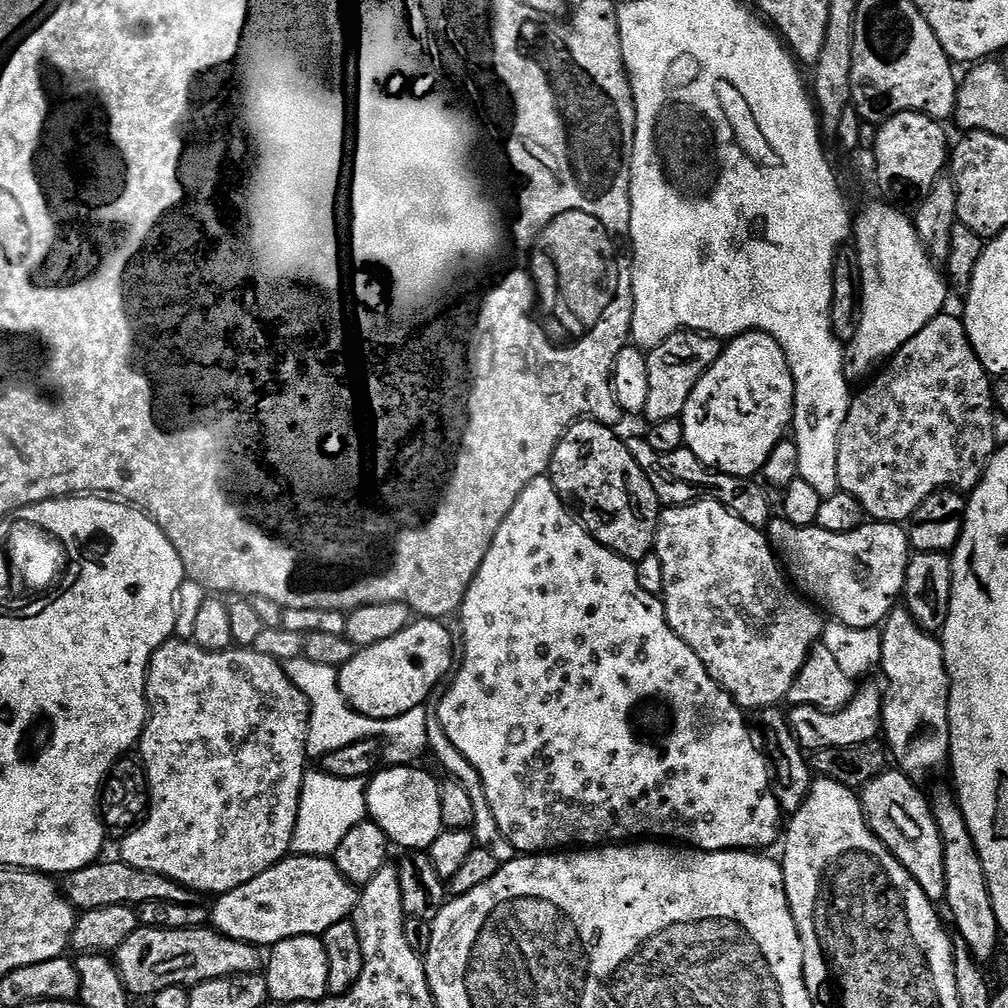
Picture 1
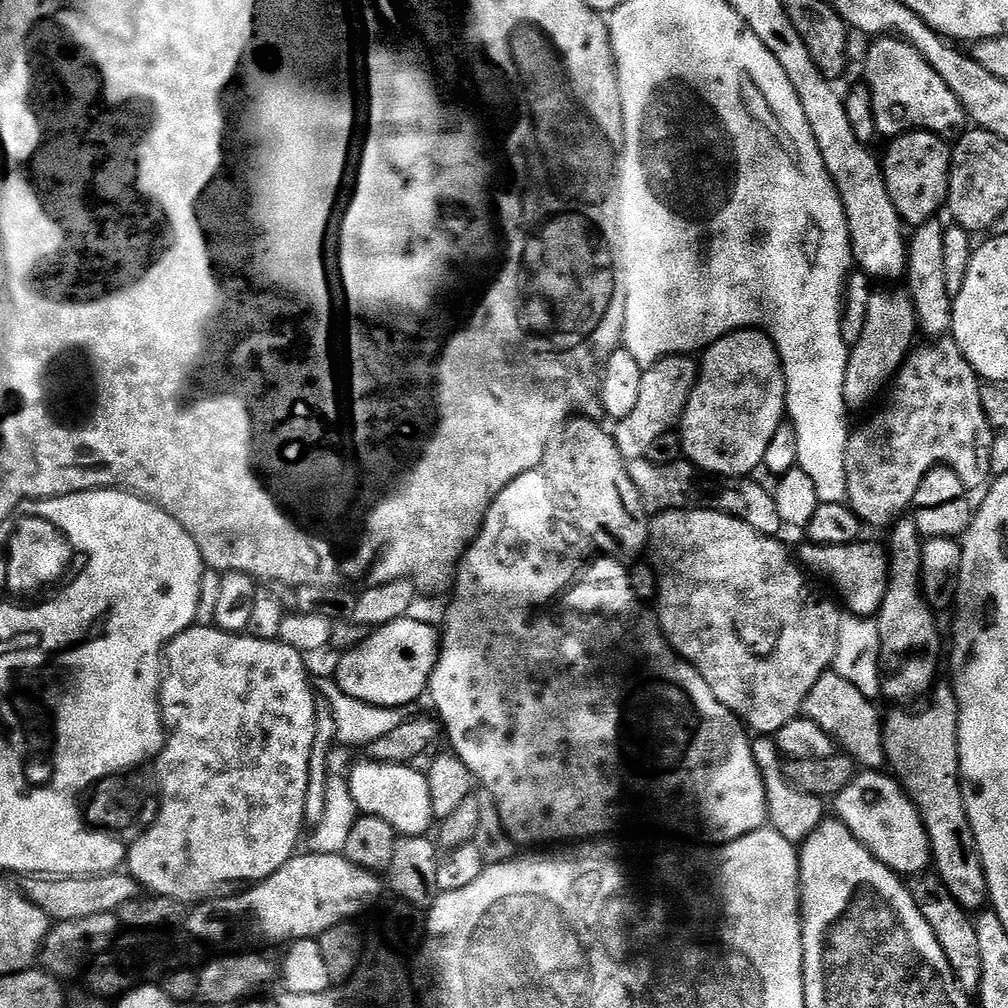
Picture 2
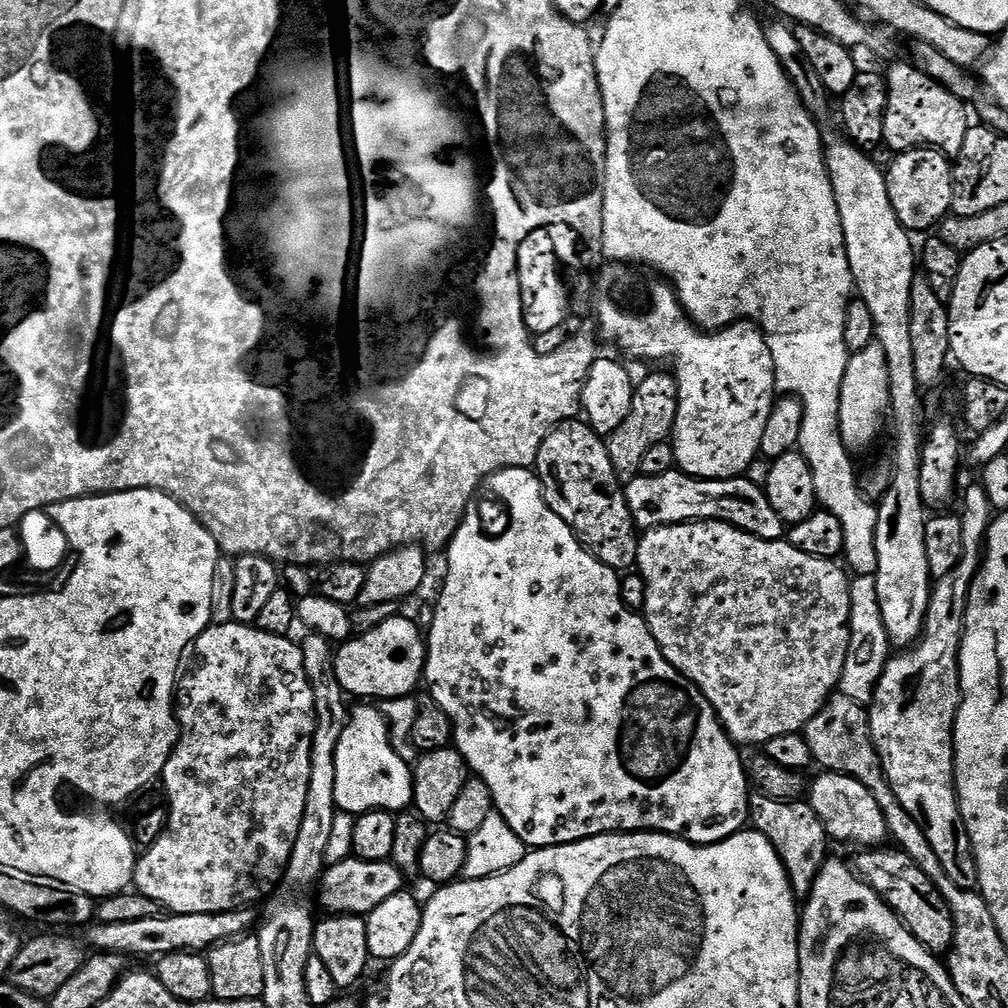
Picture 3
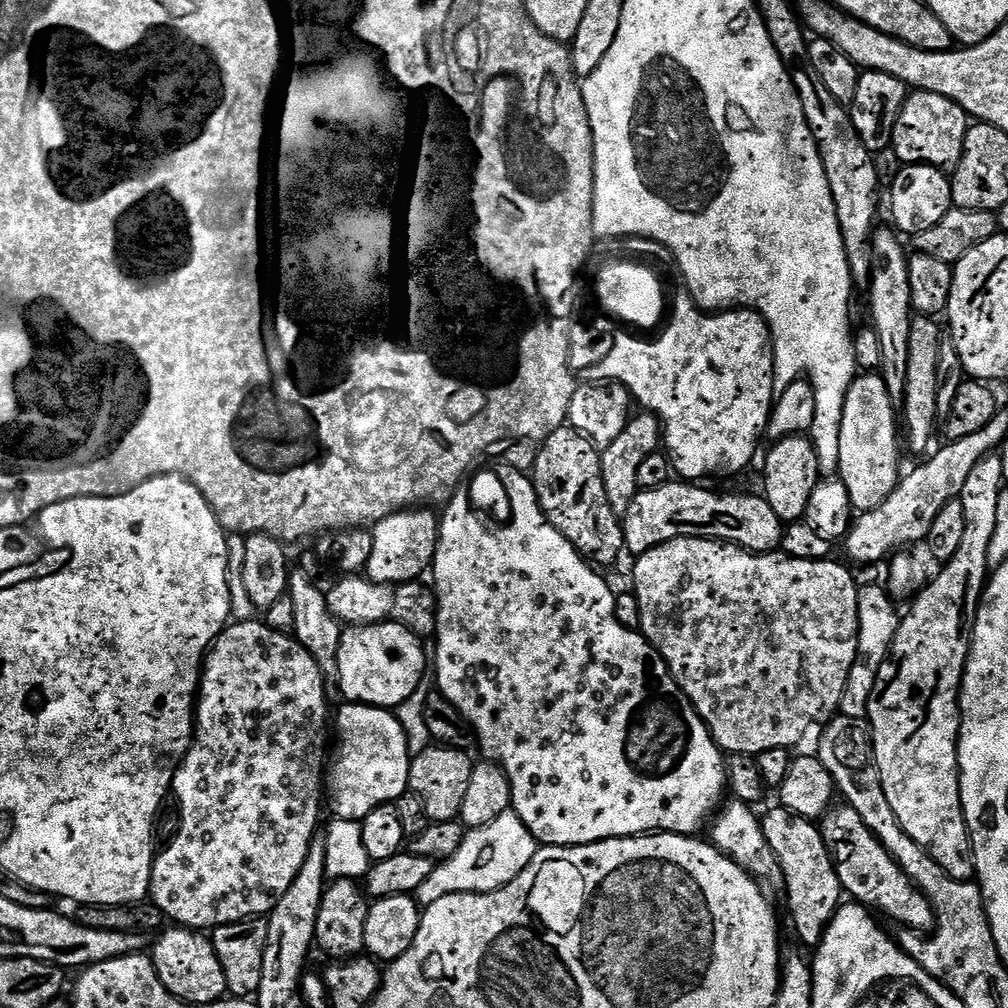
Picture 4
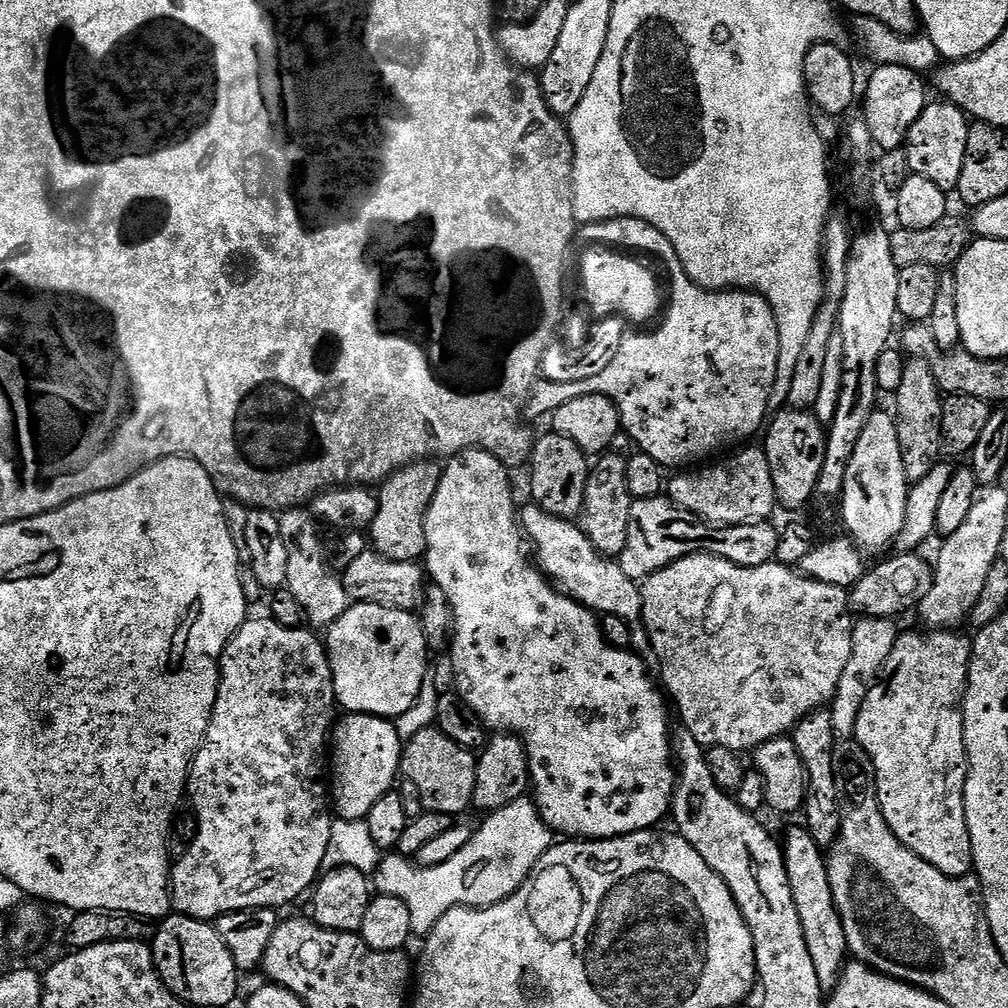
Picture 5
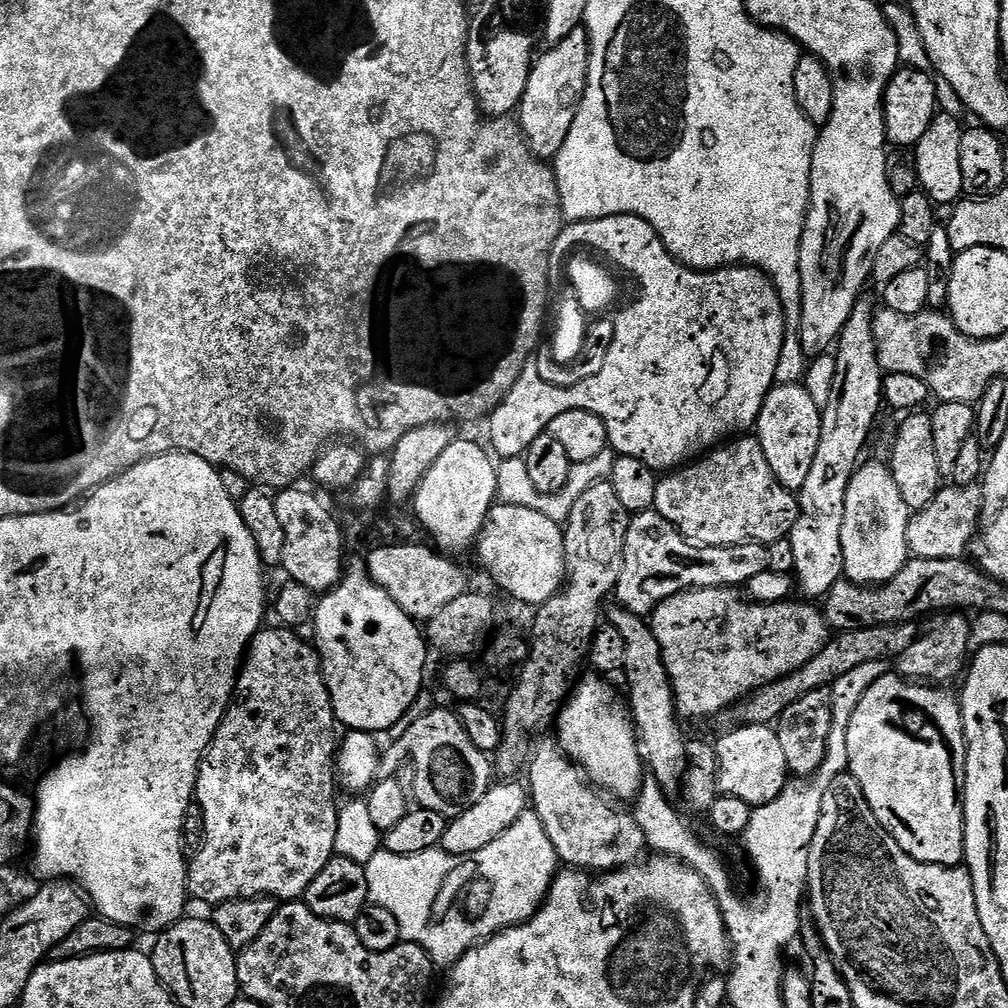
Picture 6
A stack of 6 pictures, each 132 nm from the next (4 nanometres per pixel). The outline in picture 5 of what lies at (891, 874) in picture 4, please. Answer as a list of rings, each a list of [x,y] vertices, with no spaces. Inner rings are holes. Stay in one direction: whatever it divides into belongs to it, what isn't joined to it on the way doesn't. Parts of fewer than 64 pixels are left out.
[[[817,710],[806,718],[799,720],[790,733],[790,739],[798,750],[798,758],[802,758],[806,769],[808,790],[804,797],[802,809],[803,827],[808,829],[810,838],[818,842],[821,850],[832,847],[840,835],[840,802],[836,794],[836,779],[832,773],[832,751],[836,749],[838,737],[832,729],[832,713],[828,710]]]

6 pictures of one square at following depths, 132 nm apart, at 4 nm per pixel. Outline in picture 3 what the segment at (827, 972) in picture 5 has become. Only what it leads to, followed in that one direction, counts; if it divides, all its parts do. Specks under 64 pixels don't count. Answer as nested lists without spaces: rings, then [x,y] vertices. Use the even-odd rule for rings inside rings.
[[[756,794],[750,800],[750,824],[774,846],[782,858],[792,890],[797,897],[807,898],[812,895],[812,887],[822,870],[824,861],[829,859],[828,844],[830,838],[818,818],[812,805],[799,800],[775,800],[763,794]]]

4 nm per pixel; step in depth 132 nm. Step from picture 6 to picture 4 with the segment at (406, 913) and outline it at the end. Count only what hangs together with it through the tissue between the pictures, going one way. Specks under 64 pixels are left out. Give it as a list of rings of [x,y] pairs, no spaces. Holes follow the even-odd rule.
[[[509,810],[494,818],[490,826],[471,829],[456,853],[433,867],[430,878],[426,878],[426,882],[422,882],[420,887],[419,903],[427,906],[438,902],[438,898],[446,898],[455,892],[497,892],[514,878],[518,878],[518,874],[522,874],[522,870],[532,861],[537,851],[536,840],[530,830],[526,830],[522,818]]]

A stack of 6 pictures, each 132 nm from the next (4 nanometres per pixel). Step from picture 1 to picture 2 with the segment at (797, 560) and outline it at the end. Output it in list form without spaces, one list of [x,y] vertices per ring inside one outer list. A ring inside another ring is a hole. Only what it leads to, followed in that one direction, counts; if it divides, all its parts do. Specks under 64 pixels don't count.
[[[857,542],[846,546],[822,546],[821,544],[801,543],[798,560],[809,573],[829,580],[836,587],[838,595],[844,599],[843,607],[856,616],[875,617],[879,613],[888,589],[888,554],[876,544]]]

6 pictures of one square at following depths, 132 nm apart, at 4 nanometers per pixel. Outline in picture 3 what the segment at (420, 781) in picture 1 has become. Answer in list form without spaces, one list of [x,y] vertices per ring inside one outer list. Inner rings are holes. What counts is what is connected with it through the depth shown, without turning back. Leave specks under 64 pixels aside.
[[[379,707],[351,709],[346,730],[338,738],[334,798],[344,814],[373,810],[399,814],[412,804],[412,768],[393,750],[388,722]]]

